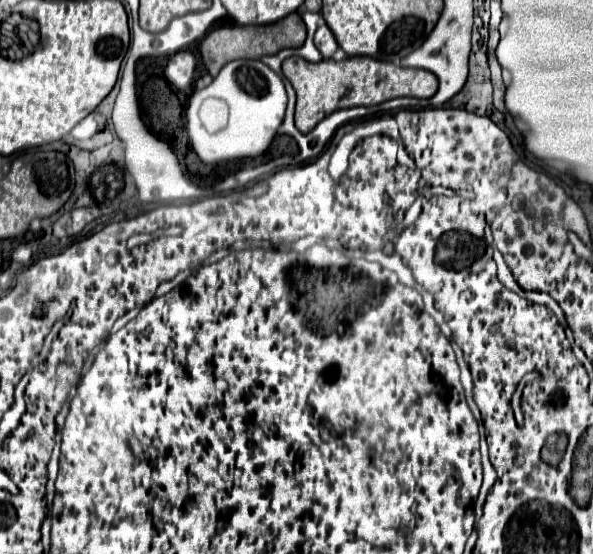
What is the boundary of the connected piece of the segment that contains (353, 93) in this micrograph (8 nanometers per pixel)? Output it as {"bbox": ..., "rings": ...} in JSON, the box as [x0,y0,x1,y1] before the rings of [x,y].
{"bbox":[282,56,438,132],"rings":[[[290,56],[282,62],[282,72],[284,76],[292,82],[298,102],[296,102],[296,128],[300,132],[310,132],[314,130],[314,126],[324,120],[326,116],[330,116],[332,112],[340,110],[340,108],[354,108],[354,106],[374,106],[374,104],[382,104],[386,100],[398,98],[398,96],[412,96],[412,98],[432,98],[438,90],[438,78],[428,72],[428,70],[412,70],[412,68],[402,68],[402,66],[394,66],[390,62],[382,62],[382,60],[374,60],[374,58],[346,58],[346,60],[322,60],[322,62],[306,62],[304,58],[298,56]]]}

